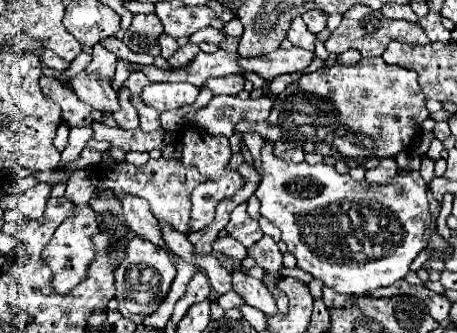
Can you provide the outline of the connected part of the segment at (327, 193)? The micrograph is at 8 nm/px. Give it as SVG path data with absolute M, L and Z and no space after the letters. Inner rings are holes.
M265 141L261 157L265 175L261 177L259 189L255 191L261 203L261 215L281 229L281 239L285 241L287 251L295 255L297 267L311 273L315 279L321 279L337 293L363 295L377 287L393 285L407 275L411 261L421 249L427 247L431 219L427 185L419 171L399 171L391 183L377 185L367 181L353 181L349 175L341 175L335 171L335 167L325 163L297 165L281 161L273 155L271 141ZM349 235L357 235L357 241L349 243Z

